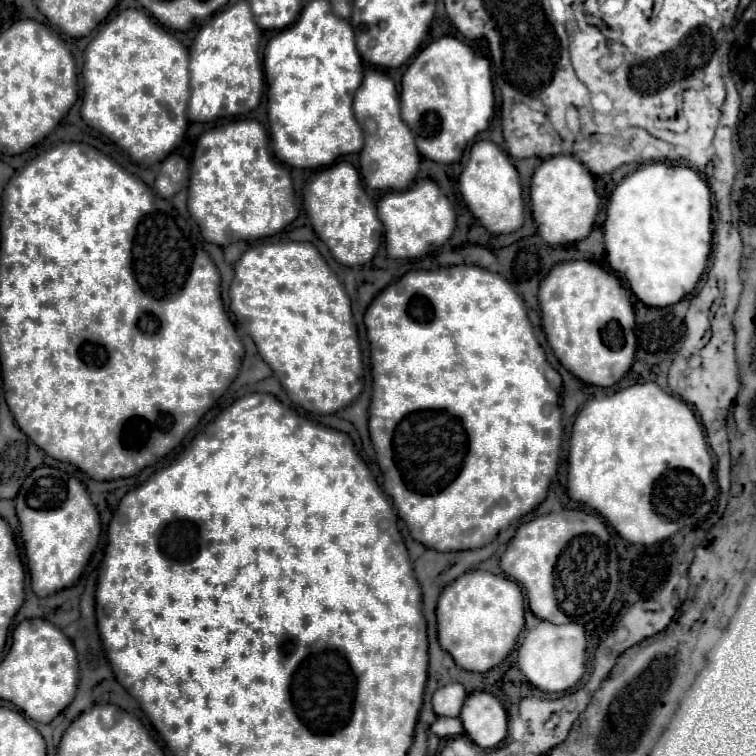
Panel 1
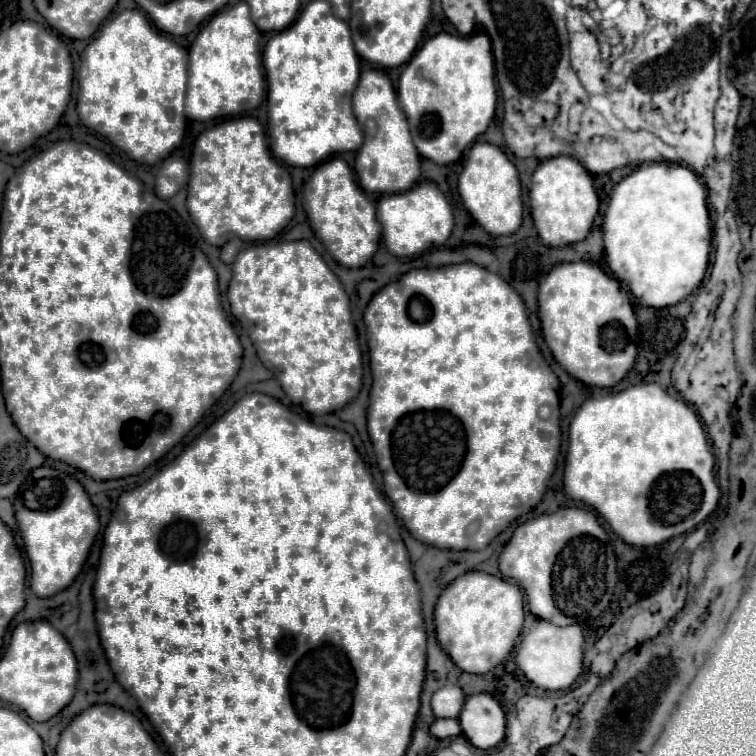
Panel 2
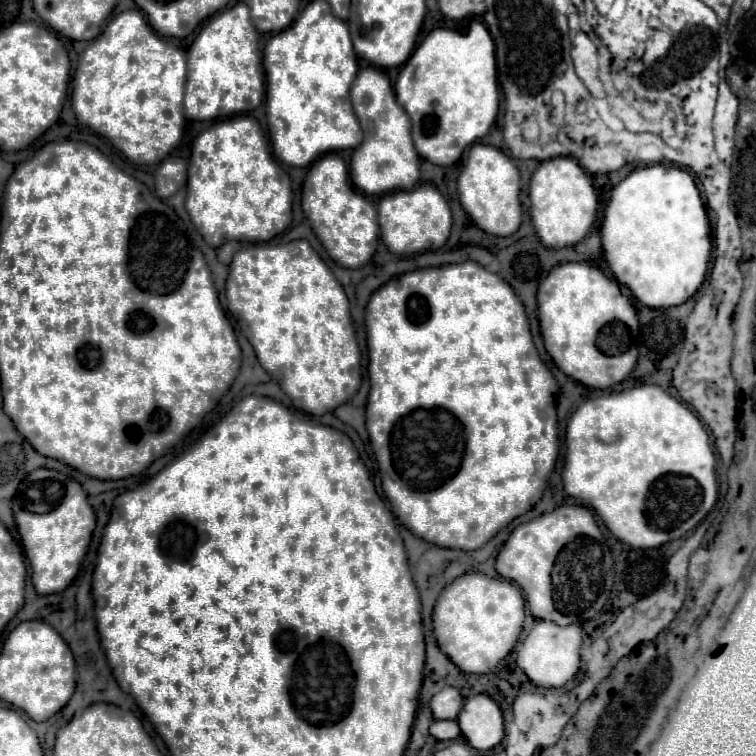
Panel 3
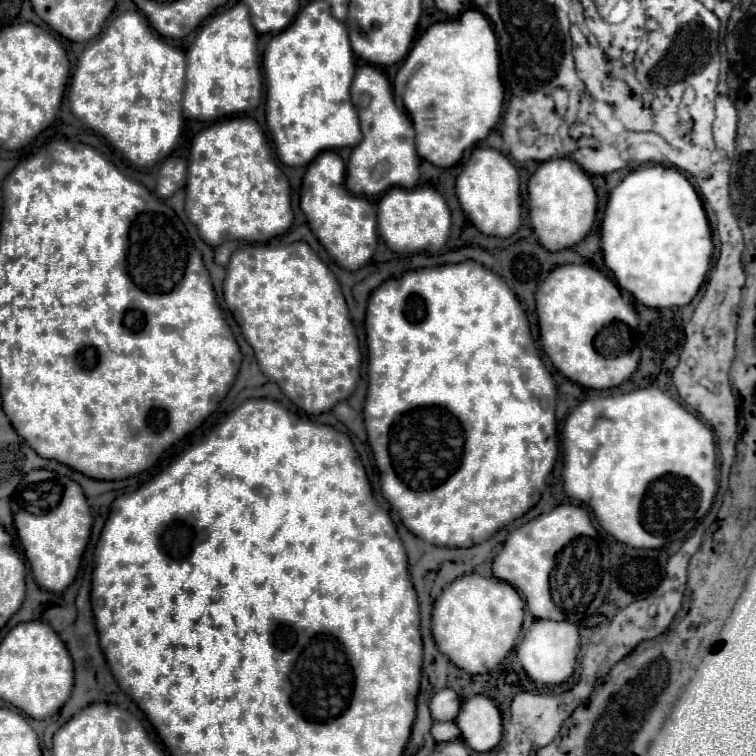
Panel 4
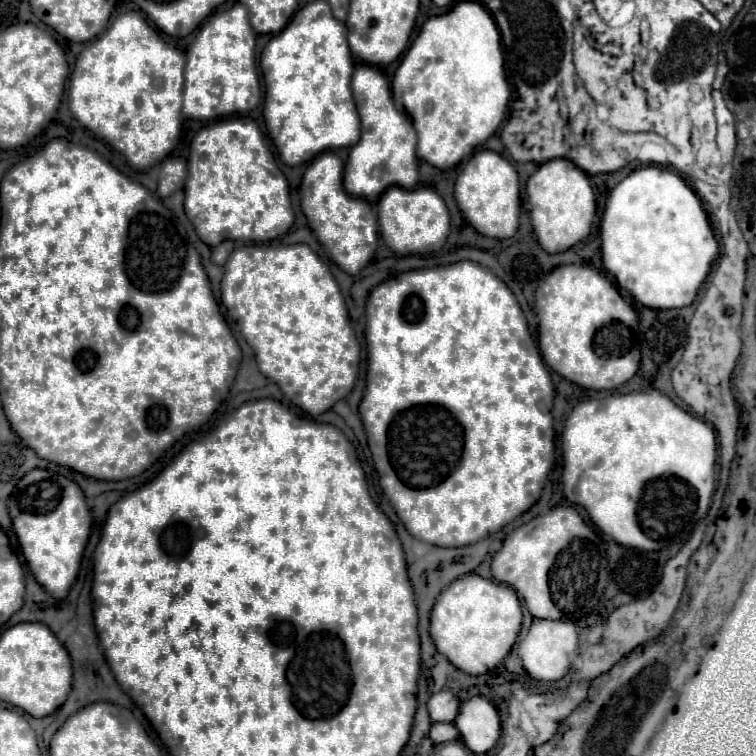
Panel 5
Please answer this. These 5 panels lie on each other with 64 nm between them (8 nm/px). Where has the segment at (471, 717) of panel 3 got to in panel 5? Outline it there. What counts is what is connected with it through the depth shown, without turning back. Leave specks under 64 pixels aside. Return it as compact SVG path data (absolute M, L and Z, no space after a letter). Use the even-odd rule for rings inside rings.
M482 696L462 702L454 720L462 742L474 752L484 754L495 747L500 738L498 710Z

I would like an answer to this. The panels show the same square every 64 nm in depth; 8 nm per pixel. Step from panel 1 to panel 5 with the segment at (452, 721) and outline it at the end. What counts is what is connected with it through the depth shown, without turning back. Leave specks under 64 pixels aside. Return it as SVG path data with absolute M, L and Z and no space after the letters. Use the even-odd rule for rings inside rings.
M432 724L430 738L432 738L434 744L454 742L454 740L458 740L458 732L456 732L454 724Z

